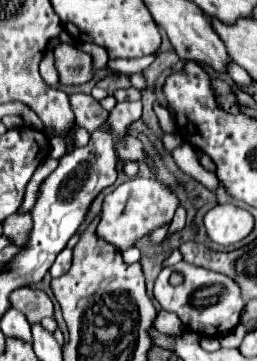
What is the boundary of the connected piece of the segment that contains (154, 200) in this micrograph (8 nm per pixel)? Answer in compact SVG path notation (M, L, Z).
M132 178L104 198L102 218L98 222L96 234L102 240L114 244L118 250L126 250L134 246L138 238L150 234L154 228L160 228L164 222L172 220L178 206L180 206L178 196L162 180Z

